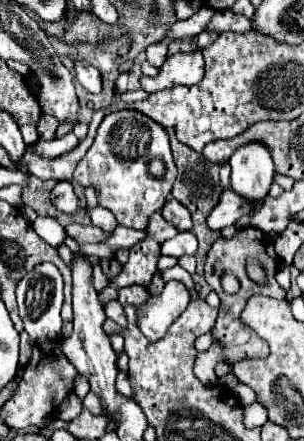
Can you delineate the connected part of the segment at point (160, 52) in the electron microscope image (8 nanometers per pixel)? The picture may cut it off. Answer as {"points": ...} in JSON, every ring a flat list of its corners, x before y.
{"points":[[160,41,160,43,150,45,145,50,147,61,154,67,160,67,166,61,166,49,168,49,168,41]]}

